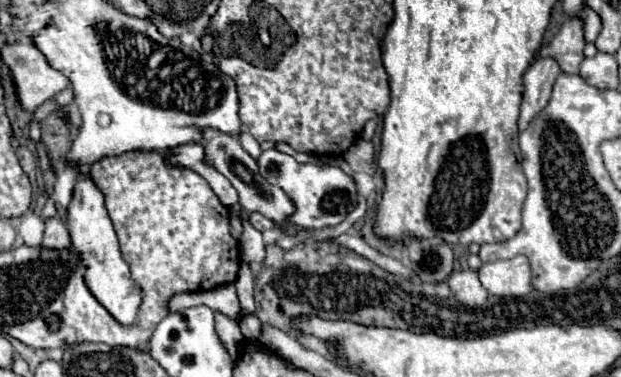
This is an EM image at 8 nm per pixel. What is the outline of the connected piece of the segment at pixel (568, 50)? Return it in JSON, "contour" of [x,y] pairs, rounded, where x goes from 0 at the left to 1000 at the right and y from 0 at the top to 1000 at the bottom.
{"contour":[[[913,45],[903,82],[890,98],[884,125],[871,130],[871,146],[894,146],[894,156],[903,172],[903,188],[910,194],[926,194],[932,188],[932,172],[939,162],[939,125],[942,125],[942,98],[939,98],[939,56],[936,45]]]}

